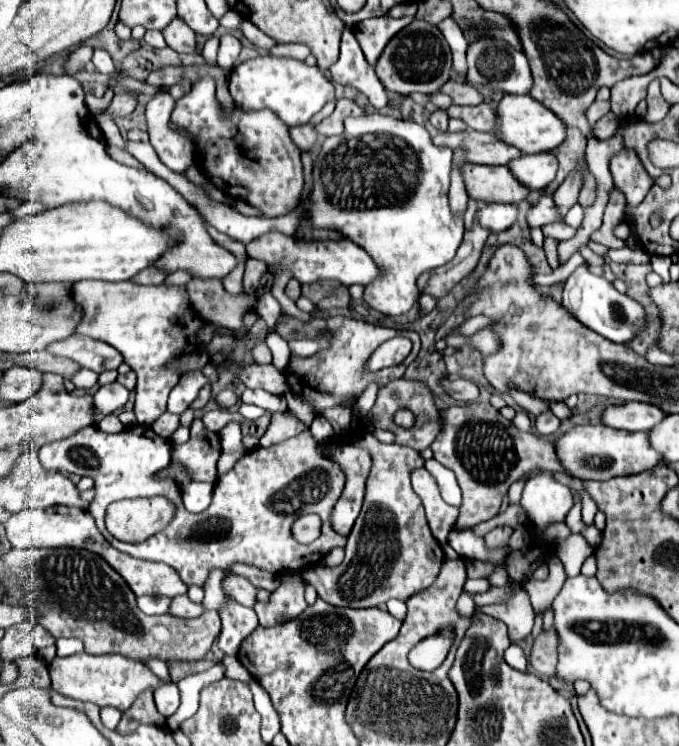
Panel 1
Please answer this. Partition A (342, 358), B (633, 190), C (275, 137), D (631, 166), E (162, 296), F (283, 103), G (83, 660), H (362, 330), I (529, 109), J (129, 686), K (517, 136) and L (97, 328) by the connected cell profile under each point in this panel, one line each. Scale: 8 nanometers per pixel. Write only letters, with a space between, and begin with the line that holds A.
A H
B D
C
E L
F
G J
I K

